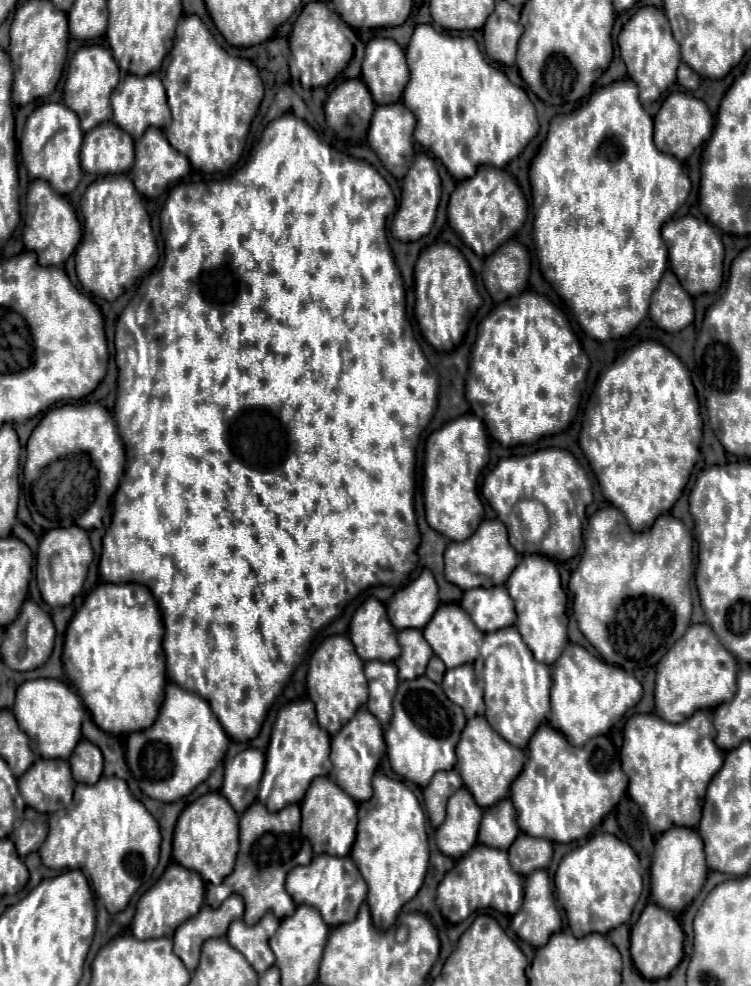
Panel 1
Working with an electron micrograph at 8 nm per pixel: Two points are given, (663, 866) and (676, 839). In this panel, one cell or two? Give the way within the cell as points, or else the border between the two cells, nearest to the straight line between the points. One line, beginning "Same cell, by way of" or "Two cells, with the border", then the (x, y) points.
Same cell, by way of (673, 854)

